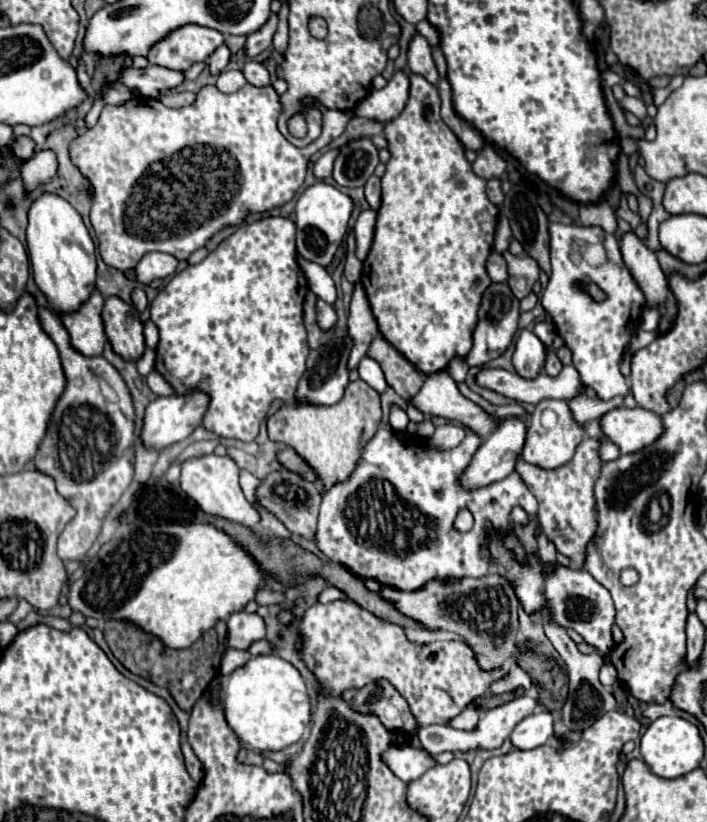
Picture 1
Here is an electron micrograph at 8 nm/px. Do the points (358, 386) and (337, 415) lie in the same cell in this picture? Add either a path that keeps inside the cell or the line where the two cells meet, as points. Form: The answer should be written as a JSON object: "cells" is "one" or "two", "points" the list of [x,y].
{"cells":"one","points":[[351,400]]}

